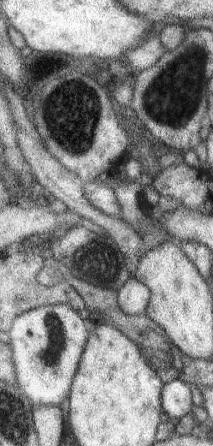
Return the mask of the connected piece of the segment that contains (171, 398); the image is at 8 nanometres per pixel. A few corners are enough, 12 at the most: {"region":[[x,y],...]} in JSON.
{"region":[[183,378],[167,384],[167,417],[195,412],[194,388]]}

